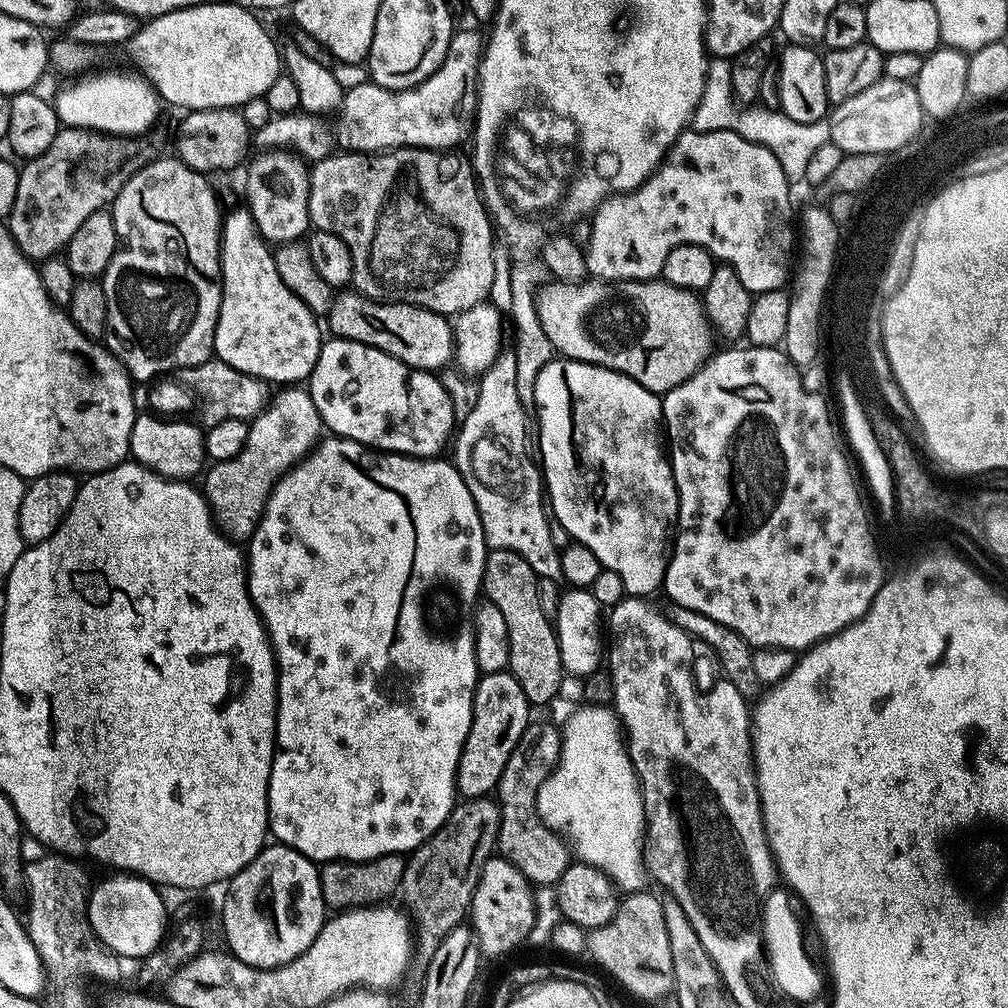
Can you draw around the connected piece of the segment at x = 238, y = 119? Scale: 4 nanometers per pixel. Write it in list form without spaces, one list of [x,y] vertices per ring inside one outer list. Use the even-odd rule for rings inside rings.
[[[211,108],[210,110],[189,111],[180,124],[180,133],[176,136],[175,155],[195,172],[213,174],[228,172],[244,160],[250,144],[250,129],[246,118],[235,108]]]

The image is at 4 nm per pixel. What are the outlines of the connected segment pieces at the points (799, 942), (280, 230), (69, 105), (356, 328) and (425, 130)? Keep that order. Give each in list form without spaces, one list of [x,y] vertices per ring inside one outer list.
[[[774,888],[768,893],[760,911],[760,940],[764,963],[768,966],[775,986],[782,993],[800,1002],[810,1002],[819,996],[822,978],[806,954],[800,922],[792,908],[791,895],[787,889],[781,889]]]
[[[267,149],[258,154],[246,176],[247,211],[262,240],[270,244],[293,243],[311,227],[308,208],[309,165],[303,157],[289,149]]]
[[[100,74],[86,76],[74,86],[62,89],[54,99],[56,116],[63,127],[94,129],[98,132],[114,133],[117,136],[145,135],[153,126],[162,104],[156,90],[143,77],[132,74]]]
[[[344,290],[333,299],[326,319],[327,331],[329,328],[333,337],[374,346],[411,368],[440,370],[436,368],[442,367],[447,360],[449,363],[454,356],[454,328],[449,317],[412,304],[371,300],[361,292]]]
[[[453,31],[452,41],[448,47],[446,58],[430,78],[426,78],[418,86],[407,88],[401,92],[391,92],[371,82],[349,87],[344,94],[342,117],[344,116],[344,136],[348,139],[347,147],[358,152],[378,153],[394,148],[435,148],[452,150],[464,139],[469,139],[474,128],[476,106],[478,103],[478,73],[480,61],[486,47],[485,37],[476,32]]]

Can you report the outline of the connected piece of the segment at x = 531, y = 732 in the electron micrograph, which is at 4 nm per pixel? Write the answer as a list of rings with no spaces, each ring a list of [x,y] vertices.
[[[544,720],[537,724],[536,721],[529,722],[522,738],[518,738],[518,746],[514,746],[514,754],[510,754],[510,762],[506,762],[506,770],[502,770],[502,778],[496,783],[494,793],[502,794],[500,800],[508,800],[506,810],[512,810],[506,814],[506,818],[500,818],[500,832],[496,835],[499,855],[510,861],[536,886],[555,886],[570,863],[567,843],[557,833],[550,831],[536,812],[538,790],[560,760],[561,735],[557,725],[555,728]]]

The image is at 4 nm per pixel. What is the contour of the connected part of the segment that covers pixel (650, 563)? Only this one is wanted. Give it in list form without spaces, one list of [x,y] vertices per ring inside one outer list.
[[[554,358],[546,366],[542,366],[542,370],[538,374],[538,382],[534,382],[534,402],[536,407],[534,409],[534,416],[536,415],[540,419],[540,456],[538,452],[538,460],[542,465],[542,484],[546,489],[547,499],[550,501],[550,512],[554,517],[555,523],[565,528],[569,532],[571,539],[575,543],[587,546],[589,550],[594,550],[594,558],[598,558],[601,569],[608,569],[618,574],[622,578],[622,586],[624,587],[625,593],[628,596],[638,596],[641,598],[651,597],[651,592],[659,593],[664,583],[664,575],[668,569],[668,558],[670,555],[670,549],[674,543],[674,529],[678,524],[678,517],[680,514],[680,499],[678,498],[678,490],[676,489],[676,483],[674,482],[674,474],[672,473],[672,462],[671,459],[666,455],[666,444],[662,439],[662,400],[659,395],[650,390],[646,390],[646,386],[642,386],[638,382],[634,382],[634,378],[630,378],[626,374],[616,372],[614,369],[606,369],[602,365],[592,365],[582,362],[581,360],[569,360],[565,358]]]

